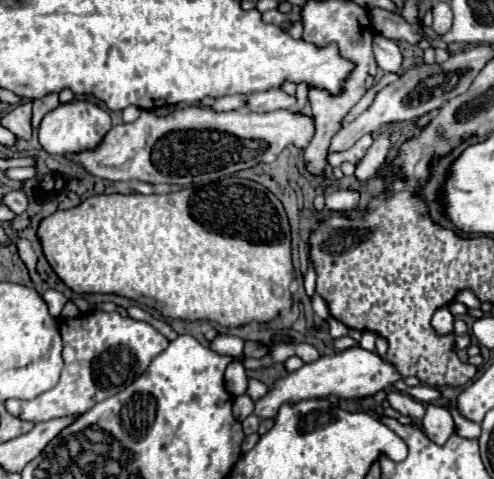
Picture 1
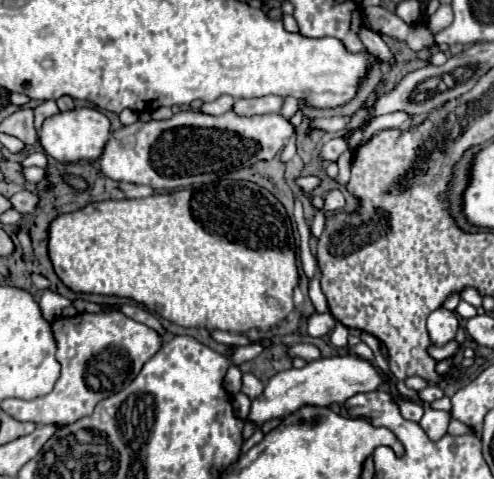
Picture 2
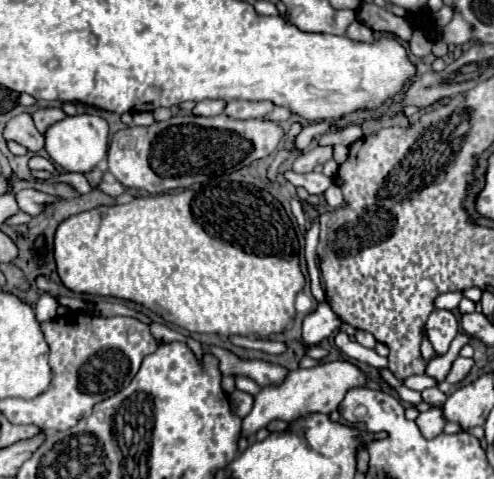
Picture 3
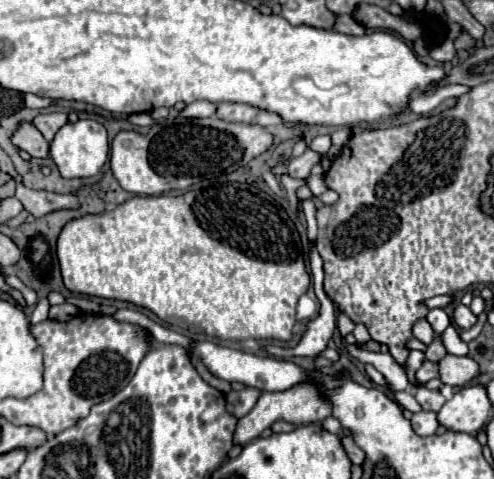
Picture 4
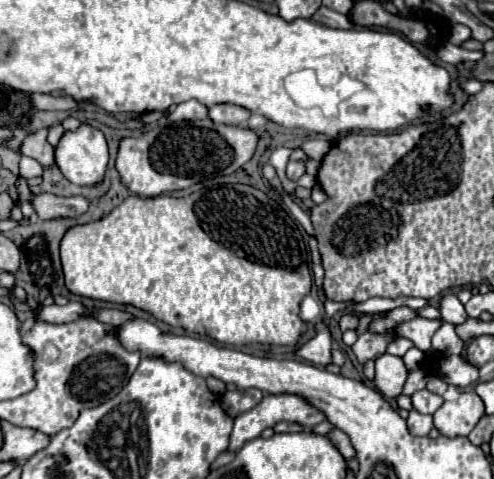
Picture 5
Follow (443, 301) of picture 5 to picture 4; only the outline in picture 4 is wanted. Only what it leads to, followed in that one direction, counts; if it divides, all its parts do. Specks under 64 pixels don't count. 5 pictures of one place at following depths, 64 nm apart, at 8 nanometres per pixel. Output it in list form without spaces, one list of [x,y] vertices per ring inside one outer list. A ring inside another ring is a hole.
[[[460,302],[452,304],[452,316],[450,318],[452,318],[452,322],[458,328],[464,328],[464,330],[468,330],[468,328],[472,328],[476,324],[476,316],[464,304],[460,304]]]

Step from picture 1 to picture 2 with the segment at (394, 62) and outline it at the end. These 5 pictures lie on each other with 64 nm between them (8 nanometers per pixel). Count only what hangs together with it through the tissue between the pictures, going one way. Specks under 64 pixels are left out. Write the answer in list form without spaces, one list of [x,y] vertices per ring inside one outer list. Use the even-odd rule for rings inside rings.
[[[360,28],[358,38],[370,52],[380,52],[380,56],[392,56],[392,50],[388,48],[388,44],[380,38],[380,34],[372,32],[370,28]]]

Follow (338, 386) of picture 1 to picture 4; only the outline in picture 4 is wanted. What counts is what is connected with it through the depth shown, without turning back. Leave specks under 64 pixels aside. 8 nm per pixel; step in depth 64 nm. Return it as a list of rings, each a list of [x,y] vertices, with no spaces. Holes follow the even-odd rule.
[[[310,382],[298,384],[296,388],[290,388],[290,390],[284,390],[284,392],[262,392],[256,406],[246,416],[242,416],[238,420],[238,426],[236,426],[236,432],[234,432],[234,444],[240,444],[240,446],[248,444],[250,440],[258,438],[266,428],[270,428],[278,420],[286,420],[286,422],[292,422],[292,424],[316,424],[316,422],[322,422],[328,416],[330,416],[328,400]]]

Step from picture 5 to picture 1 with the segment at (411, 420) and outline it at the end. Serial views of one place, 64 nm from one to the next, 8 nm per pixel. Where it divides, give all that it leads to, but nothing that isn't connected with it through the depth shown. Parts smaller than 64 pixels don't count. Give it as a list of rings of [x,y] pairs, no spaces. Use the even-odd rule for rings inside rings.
[[[428,404],[426,406],[426,416],[422,418],[422,428],[432,442],[444,444],[454,432],[454,420],[452,420],[452,416],[446,408]]]

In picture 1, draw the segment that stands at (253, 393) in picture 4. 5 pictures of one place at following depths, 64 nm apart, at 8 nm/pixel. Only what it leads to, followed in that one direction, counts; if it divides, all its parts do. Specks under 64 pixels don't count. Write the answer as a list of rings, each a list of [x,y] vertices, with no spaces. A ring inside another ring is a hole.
[[[242,394],[242,396],[236,396],[236,398],[234,398],[234,416],[236,416],[238,420],[248,418],[252,412],[254,412],[254,402],[250,400],[250,396]]]

